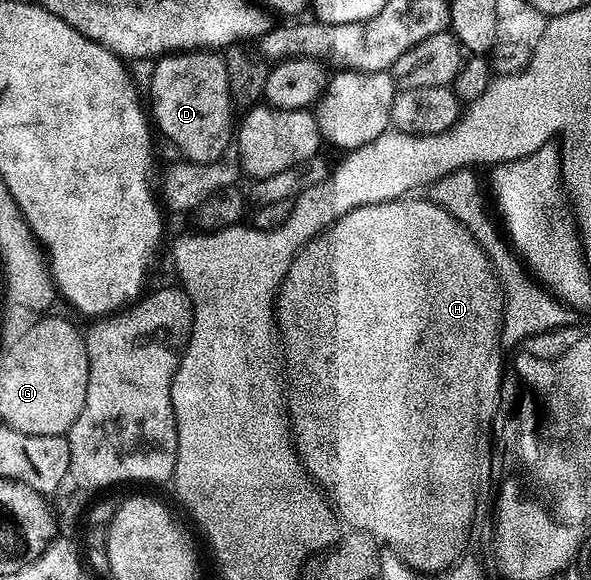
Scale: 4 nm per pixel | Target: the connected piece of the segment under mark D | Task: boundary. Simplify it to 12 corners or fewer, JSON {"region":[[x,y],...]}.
{"region":[[165,53],[148,91],[154,127],[190,163],[234,139],[223,54]]}

